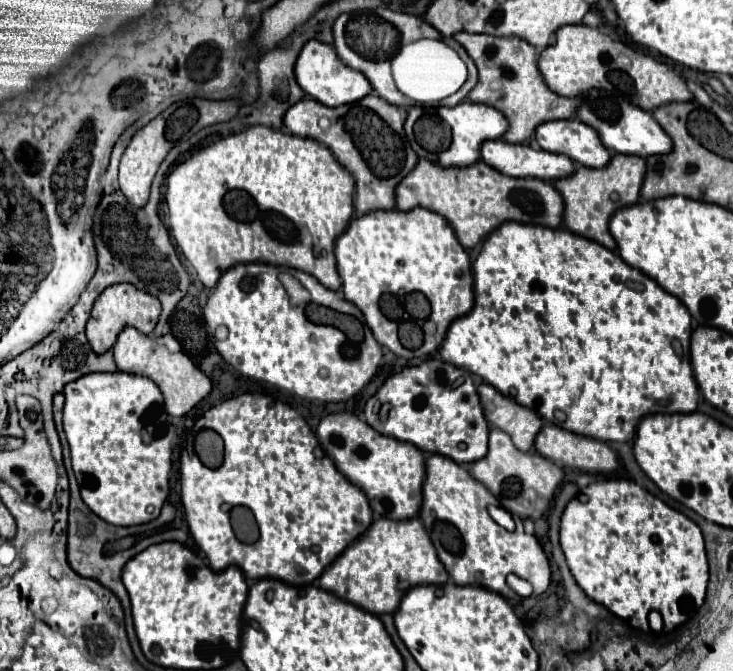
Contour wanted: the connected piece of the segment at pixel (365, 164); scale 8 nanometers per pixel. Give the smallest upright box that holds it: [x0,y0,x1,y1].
[283,93,417,215]

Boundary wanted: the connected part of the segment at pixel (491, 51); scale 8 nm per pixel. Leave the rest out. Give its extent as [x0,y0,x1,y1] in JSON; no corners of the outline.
[455,33,577,143]

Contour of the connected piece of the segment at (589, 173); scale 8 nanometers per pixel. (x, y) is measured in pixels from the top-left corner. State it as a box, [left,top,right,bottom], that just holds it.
[555,153,645,251]

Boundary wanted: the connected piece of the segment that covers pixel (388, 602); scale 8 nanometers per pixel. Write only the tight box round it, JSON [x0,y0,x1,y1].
[319,517,449,615]

